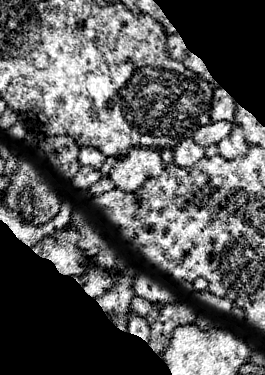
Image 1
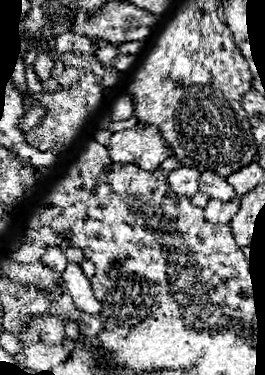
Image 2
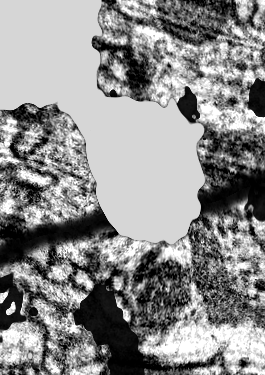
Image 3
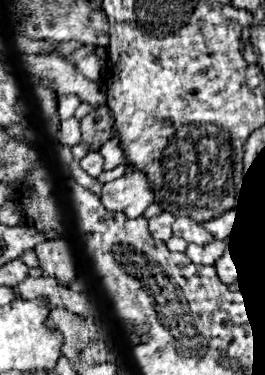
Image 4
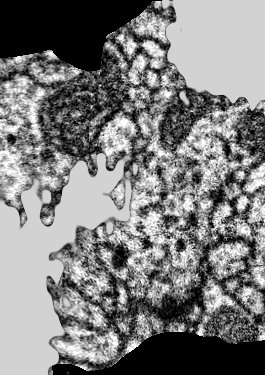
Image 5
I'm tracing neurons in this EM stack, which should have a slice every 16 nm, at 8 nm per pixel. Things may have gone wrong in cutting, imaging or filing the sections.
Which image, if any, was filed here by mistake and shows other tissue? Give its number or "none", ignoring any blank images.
none

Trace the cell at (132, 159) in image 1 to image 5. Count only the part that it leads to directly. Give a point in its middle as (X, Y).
(115, 139)

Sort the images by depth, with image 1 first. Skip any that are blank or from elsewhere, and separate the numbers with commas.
1, 2, 3, 4, 5

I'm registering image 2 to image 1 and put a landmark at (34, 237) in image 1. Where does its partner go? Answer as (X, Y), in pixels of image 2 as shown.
(13, 143)

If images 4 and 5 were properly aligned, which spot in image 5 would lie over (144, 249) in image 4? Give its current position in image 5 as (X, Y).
(163, 111)

